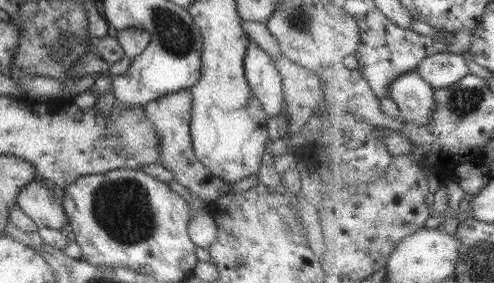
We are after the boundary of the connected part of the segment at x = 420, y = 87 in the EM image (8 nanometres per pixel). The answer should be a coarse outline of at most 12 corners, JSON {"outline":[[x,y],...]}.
{"outline":[[416,71],[392,81],[400,119],[437,115],[434,88]]}

